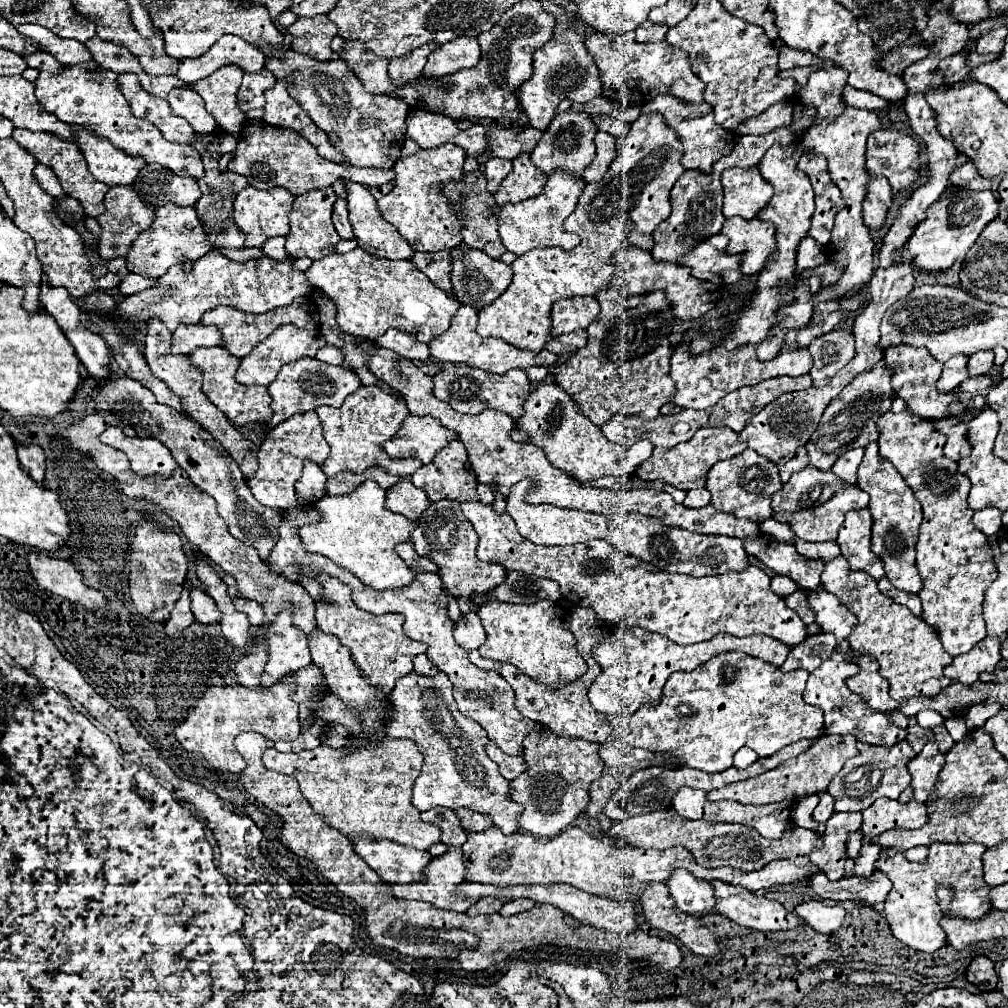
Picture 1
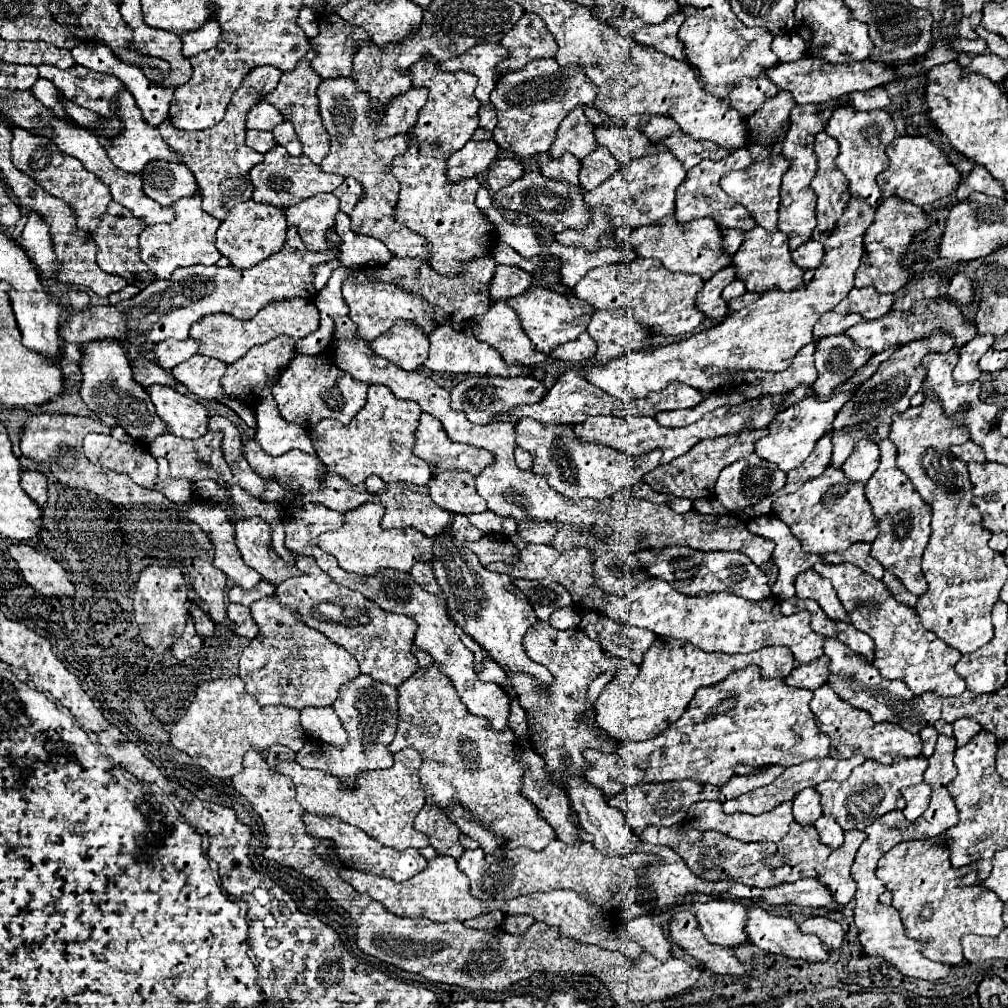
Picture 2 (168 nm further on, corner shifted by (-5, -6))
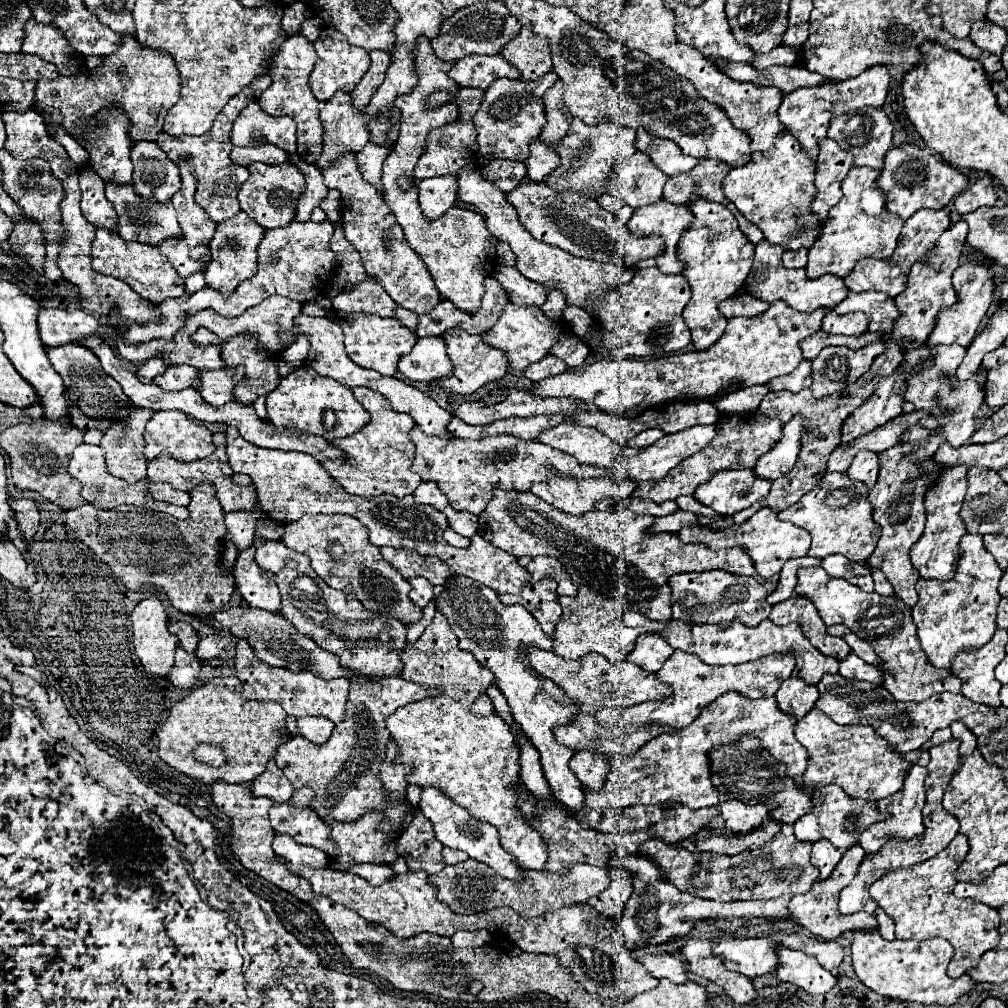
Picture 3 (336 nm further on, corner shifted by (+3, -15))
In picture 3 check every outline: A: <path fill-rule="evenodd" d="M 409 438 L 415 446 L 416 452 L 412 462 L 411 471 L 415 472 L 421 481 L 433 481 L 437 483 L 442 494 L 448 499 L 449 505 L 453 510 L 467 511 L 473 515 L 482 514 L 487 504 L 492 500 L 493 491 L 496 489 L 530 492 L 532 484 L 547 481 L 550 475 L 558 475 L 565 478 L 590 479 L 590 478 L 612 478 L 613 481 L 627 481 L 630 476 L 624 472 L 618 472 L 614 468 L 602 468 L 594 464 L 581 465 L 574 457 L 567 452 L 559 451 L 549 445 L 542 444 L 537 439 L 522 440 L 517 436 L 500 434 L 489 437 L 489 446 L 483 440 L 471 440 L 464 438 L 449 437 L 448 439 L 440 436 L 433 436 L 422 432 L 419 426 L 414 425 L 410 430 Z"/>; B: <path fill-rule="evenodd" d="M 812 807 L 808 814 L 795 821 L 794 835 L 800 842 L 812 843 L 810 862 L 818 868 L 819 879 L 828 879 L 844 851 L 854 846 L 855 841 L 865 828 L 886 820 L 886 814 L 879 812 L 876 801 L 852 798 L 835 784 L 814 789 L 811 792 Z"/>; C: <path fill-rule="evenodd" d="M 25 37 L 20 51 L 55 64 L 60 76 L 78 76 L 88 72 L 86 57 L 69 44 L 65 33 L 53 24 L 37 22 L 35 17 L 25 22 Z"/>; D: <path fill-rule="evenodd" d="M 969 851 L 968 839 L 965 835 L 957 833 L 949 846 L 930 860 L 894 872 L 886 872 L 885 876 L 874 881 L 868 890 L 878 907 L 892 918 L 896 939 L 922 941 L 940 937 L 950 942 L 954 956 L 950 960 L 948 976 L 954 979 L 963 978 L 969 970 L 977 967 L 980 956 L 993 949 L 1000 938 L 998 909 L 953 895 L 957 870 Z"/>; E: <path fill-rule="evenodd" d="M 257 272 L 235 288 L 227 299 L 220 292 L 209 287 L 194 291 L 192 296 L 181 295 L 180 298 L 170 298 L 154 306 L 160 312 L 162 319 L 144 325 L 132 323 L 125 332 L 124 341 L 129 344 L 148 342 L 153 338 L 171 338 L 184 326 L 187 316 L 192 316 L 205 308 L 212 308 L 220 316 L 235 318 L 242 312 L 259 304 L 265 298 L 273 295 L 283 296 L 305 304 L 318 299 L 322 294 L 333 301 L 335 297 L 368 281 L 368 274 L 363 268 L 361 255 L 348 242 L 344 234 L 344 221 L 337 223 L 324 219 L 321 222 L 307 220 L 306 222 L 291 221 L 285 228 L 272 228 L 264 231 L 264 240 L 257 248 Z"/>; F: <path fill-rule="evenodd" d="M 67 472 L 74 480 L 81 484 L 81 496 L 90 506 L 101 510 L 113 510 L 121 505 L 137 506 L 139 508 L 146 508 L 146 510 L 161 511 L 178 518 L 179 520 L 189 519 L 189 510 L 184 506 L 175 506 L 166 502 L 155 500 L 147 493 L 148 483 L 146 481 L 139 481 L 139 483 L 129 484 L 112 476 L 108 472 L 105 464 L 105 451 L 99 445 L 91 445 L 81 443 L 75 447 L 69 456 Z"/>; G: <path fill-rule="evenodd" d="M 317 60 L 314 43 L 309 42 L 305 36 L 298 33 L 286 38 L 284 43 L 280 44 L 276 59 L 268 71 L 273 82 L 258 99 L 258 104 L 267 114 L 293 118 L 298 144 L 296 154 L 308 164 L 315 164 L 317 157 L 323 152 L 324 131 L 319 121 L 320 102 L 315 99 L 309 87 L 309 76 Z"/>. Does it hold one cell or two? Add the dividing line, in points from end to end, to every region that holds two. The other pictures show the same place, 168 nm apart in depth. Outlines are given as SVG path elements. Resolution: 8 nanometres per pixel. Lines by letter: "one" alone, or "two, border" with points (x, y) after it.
A: one
B: two, border (812, 843), (819, 839), (826, 839), (843, 851)
C: one
D: one
E: two, border (334, 223), (328, 247), (335, 254), (335, 262), (321, 285), (321, 293)
F: one
G: one

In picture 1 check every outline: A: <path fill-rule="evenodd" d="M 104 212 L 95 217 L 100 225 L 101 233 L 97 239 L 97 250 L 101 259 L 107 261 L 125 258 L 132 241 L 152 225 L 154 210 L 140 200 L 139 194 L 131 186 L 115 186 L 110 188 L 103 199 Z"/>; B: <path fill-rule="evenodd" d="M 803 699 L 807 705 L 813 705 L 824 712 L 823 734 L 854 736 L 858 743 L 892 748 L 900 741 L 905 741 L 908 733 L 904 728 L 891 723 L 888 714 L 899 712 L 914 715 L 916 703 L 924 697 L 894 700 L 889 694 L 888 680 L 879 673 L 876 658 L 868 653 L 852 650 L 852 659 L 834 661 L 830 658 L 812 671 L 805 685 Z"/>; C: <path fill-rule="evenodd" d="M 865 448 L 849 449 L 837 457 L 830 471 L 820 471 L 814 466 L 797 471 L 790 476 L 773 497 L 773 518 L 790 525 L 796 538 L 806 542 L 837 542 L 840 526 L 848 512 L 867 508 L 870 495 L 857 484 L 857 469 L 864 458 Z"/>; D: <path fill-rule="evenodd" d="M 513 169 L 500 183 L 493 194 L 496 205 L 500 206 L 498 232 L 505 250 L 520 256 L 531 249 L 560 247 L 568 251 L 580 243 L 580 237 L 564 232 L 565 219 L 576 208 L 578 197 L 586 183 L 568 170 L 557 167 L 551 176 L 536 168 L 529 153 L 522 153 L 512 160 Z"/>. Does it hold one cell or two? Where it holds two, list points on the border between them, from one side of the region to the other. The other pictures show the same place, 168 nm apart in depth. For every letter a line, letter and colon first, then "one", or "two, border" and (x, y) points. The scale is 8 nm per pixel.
A: one
B: two, border (845, 661), (852, 662), (859, 669), (845, 680), (845, 685), (870, 708), (887, 714)
C: two, border (830, 470), (845, 482), (856, 484)
D: two, border (547, 176), (543, 190), (537, 195), (519, 202), (508, 202), (501, 207)

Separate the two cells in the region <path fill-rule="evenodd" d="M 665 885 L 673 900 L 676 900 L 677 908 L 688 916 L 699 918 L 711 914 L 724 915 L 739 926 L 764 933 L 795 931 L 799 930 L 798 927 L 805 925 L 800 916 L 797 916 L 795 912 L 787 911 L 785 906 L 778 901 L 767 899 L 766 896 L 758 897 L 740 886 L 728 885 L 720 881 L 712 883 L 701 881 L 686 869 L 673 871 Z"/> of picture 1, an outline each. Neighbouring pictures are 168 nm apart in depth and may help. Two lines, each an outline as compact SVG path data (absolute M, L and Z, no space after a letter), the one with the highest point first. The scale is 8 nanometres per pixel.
M676 869L665 884L676 906L688 916L703 917L717 914L717 899L713 885L696 879L686 869Z
M714 881L711 884L718 902L715 907L717 914L724 915L739 926L756 932L771 933L795 931L799 930L798 927L805 925L800 916L797 916L795 912L787 911L778 901L767 899L766 896L758 897L740 886L728 885L720 881Z

